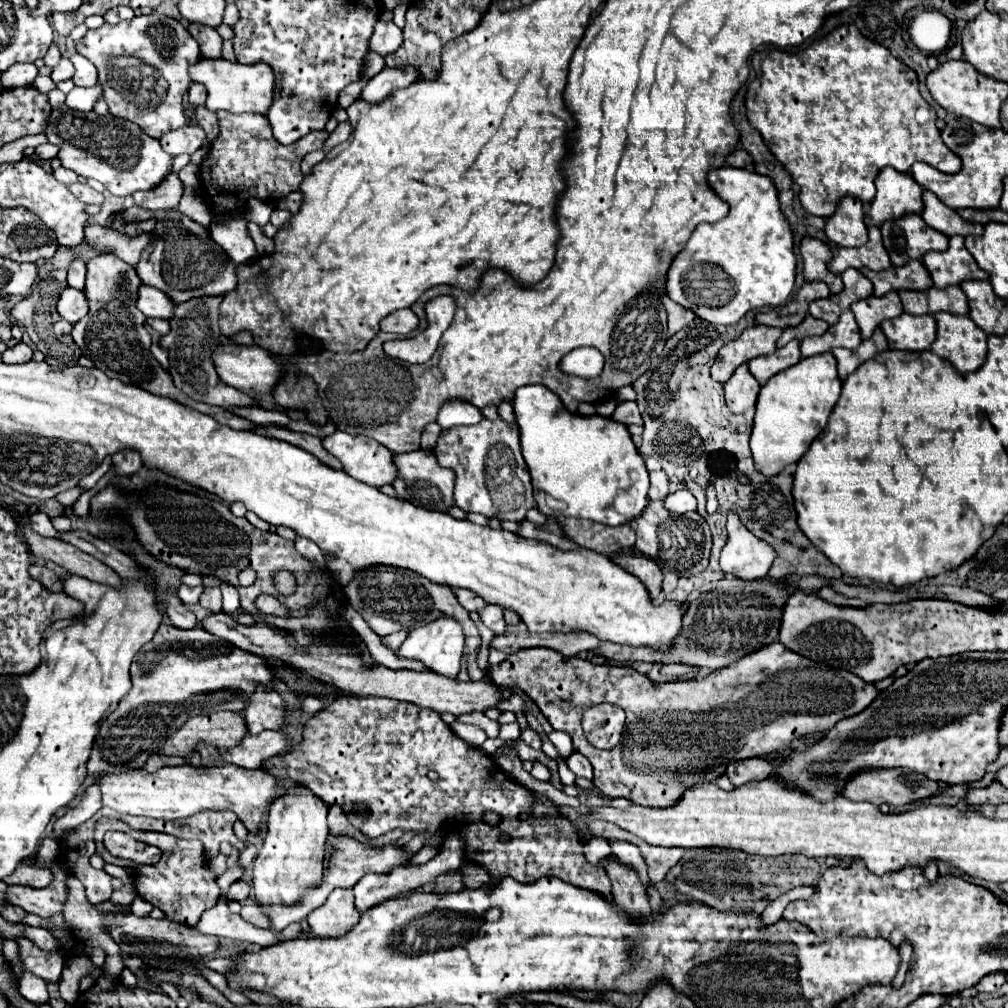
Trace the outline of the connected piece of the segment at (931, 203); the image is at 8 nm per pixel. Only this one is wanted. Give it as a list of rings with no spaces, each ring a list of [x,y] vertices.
[[[923,192],[923,212],[921,218],[925,220],[927,226],[947,234],[947,236],[967,236],[967,234],[981,234],[983,226],[977,222],[967,222],[963,220],[953,208],[941,204],[933,192]]]

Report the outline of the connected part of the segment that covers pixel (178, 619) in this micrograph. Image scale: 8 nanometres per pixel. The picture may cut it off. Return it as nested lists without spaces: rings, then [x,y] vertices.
[[[169,596],[165,600],[167,600],[165,612],[167,612],[173,626],[177,626],[177,628],[195,628],[195,626],[199,626],[197,616],[193,612],[189,612],[189,608],[181,600],[177,600],[175,596]]]

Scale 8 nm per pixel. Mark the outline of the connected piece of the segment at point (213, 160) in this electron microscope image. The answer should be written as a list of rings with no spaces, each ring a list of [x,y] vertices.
[[[217,112],[217,118],[223,122],[221,136],[215,138],[215,142],[209,148],[209,156],[201,164],[205,202],[209,204],[211,214],[215,218],[231,212],[243,212],[247,208],[249,198],[273,202],[299,190],[299,184],[303,180],[299,164],[303,156],[307,152],[321,150],[325,140],[329,138],[327,130],[317,130],[297,140],[297,144],[283,146],[277,144],[277,140],[273,140],[267,116],[261,114],[235,116],[229,112]]]

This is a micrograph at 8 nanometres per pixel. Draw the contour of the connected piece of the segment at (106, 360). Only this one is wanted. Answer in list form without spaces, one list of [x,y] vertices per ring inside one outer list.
[[[103,252],[103,254],[97,254],[89,262],[87,286],[85,286],[85,292],[89,298],[89,314],[73,326],[73,340],[83,350],[83,356],[93,360],[93,364],[99,370],[103,370],[109,378],[117,378],[125,384],[139,386],[151,394],[165,396],[165,398],[171,398],[179,404],[191,406],[191,408],[205,412],[205,414],[213,416],[215,420],[219,420],[221,424],[227,424],[235,430],[255,430],[255,426],[257,426],[255,422],[239,418],[239,416],[235,416],[227,410],[221,410],[221,408],[197,404],[195,400],[185,396],[185,392],[175,388],[169,370],[165,370],[151,354],[151,334],[145,328],[147,316],[137,308],[137,302],[135,302],[141,284],[143,282],[137,276],[135,268],[125,264],[115,254]]]

